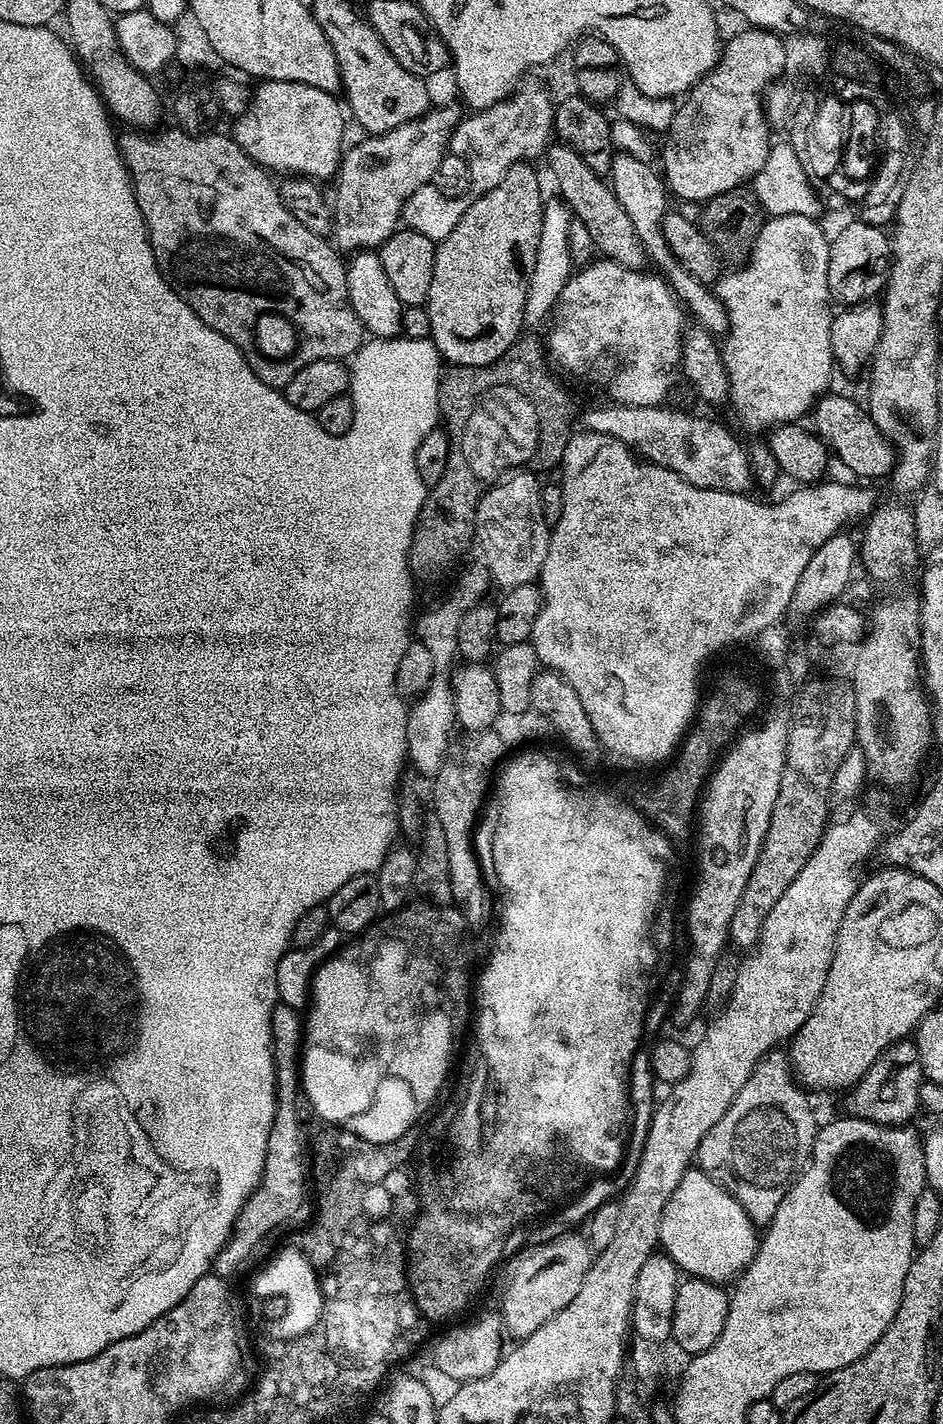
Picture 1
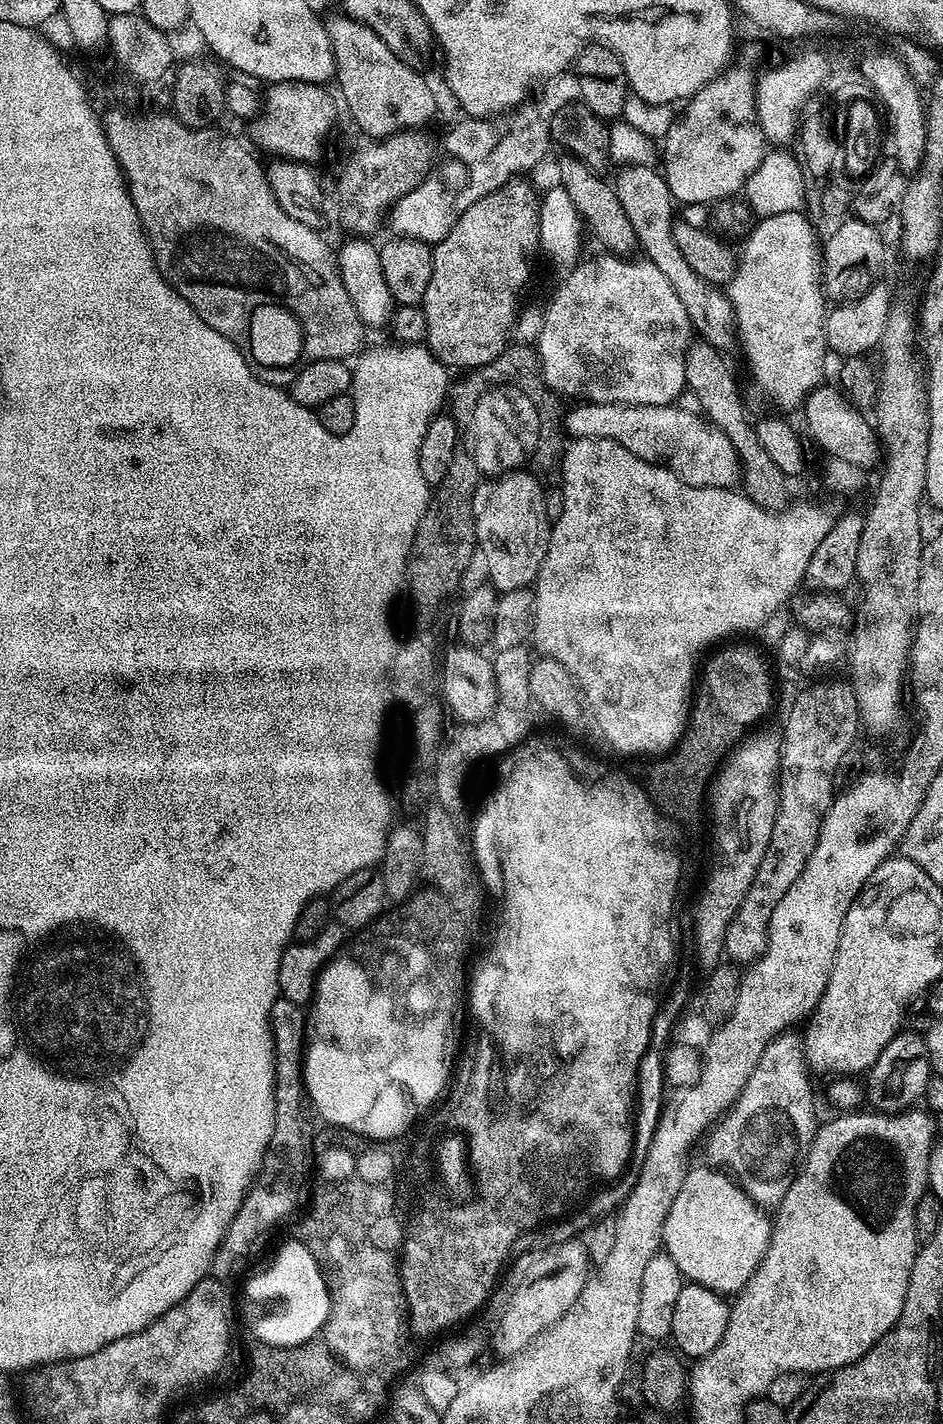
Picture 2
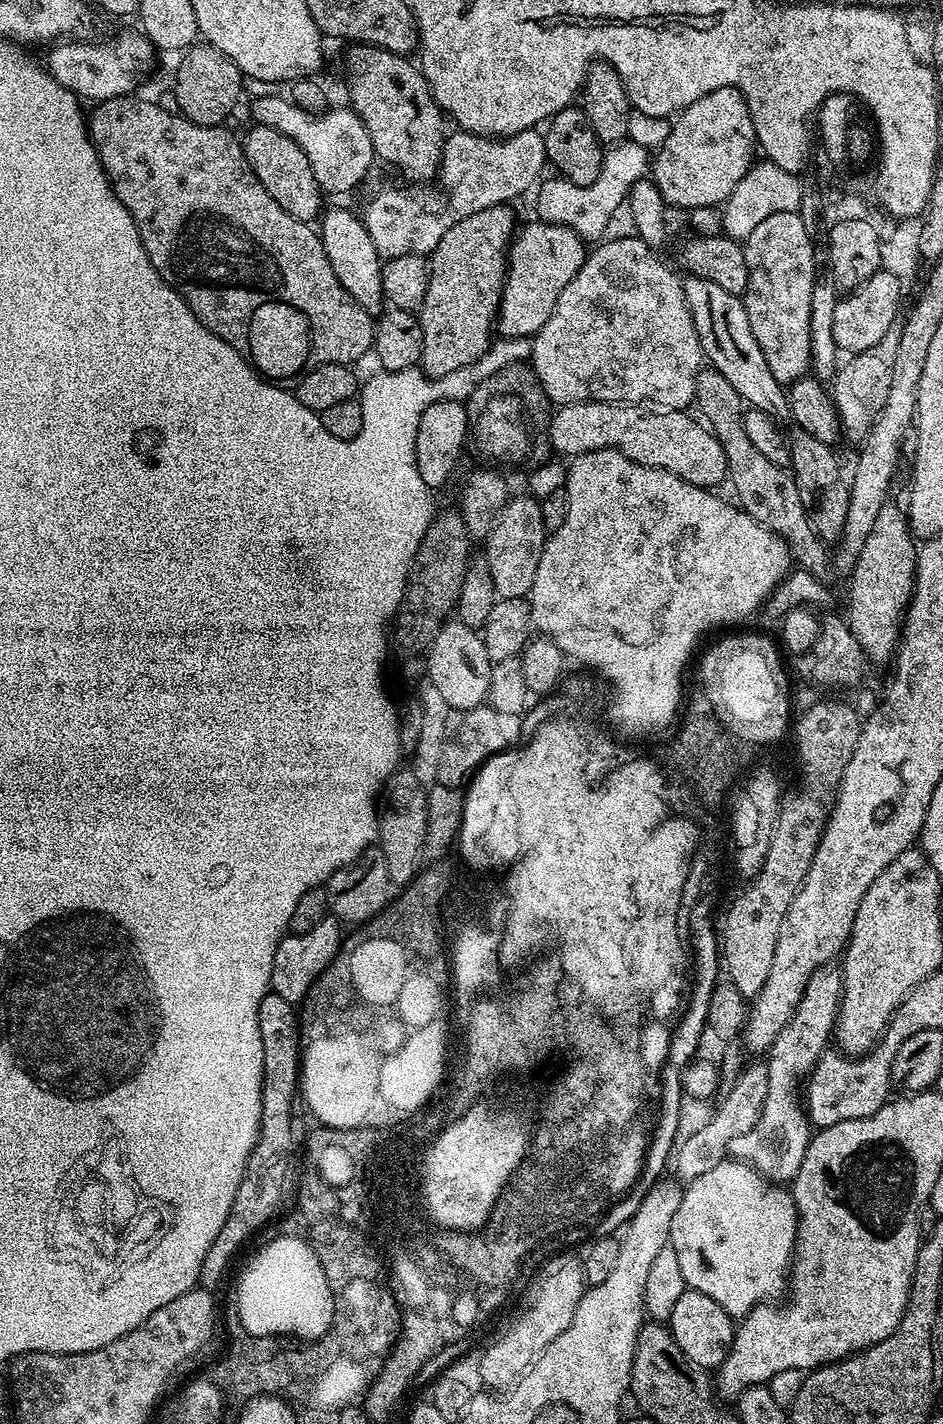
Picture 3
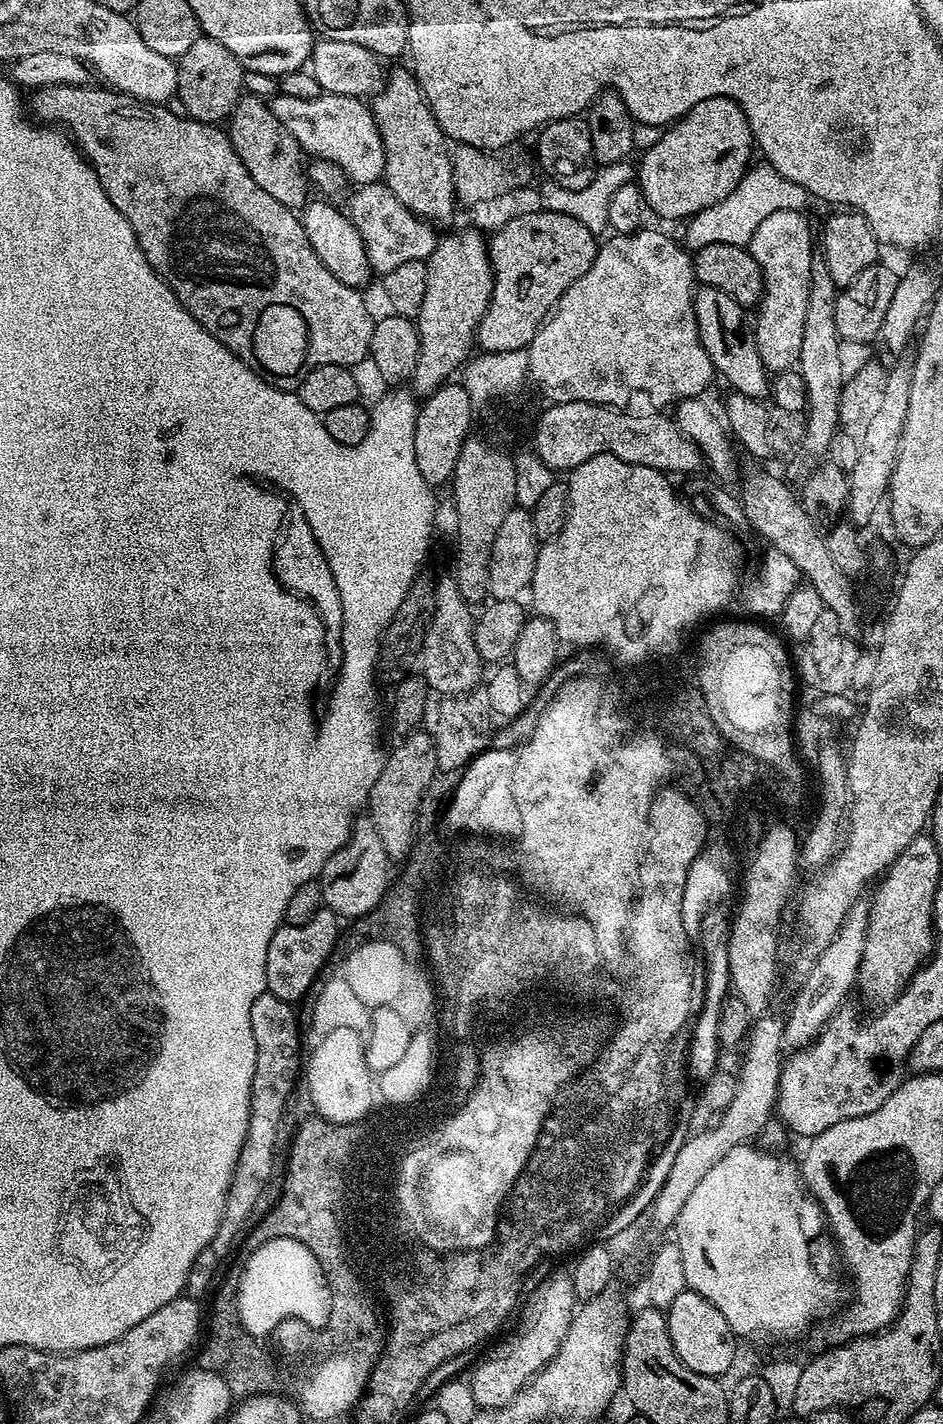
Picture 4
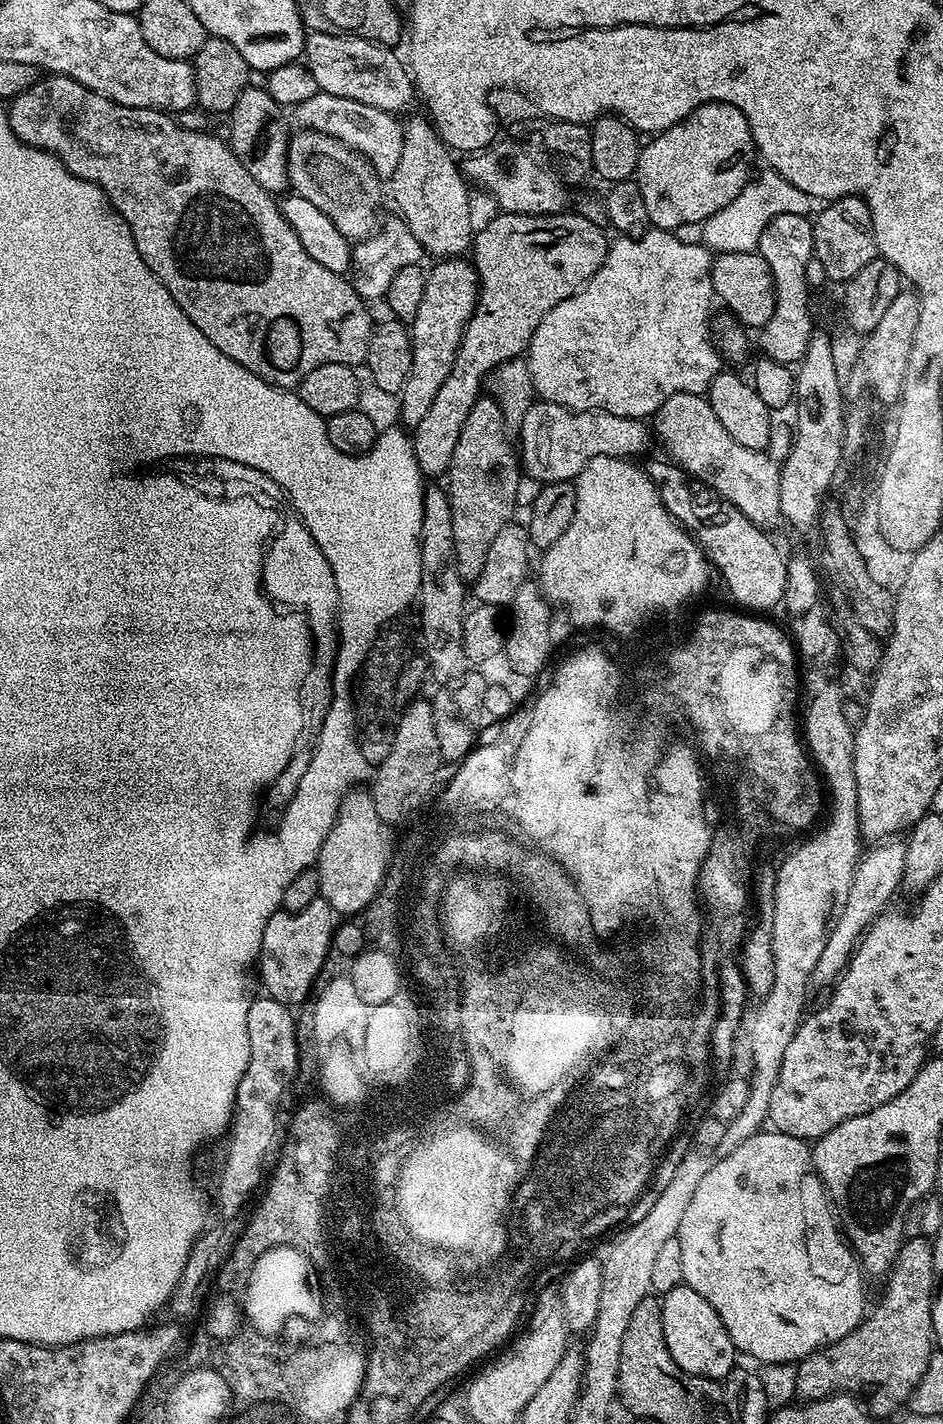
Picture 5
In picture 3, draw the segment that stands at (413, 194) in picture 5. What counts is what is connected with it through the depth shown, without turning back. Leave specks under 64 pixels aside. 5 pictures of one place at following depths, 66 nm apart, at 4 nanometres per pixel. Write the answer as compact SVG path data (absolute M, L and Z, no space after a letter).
M353 43L349 48L352 49L348 52L348 84L352 89L348 92L347 103L366 126L373 153L379 159L381 156L390 167L397 168L408 180L435 181L440 170L440 160L443 158L446 116L436 99L432 97L432 90L419 67L413 61L411 64L411 59L395 56L393 52L381 48L357 43Z

